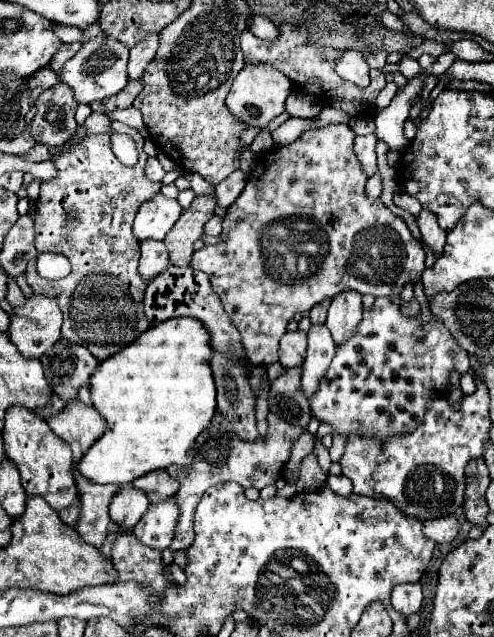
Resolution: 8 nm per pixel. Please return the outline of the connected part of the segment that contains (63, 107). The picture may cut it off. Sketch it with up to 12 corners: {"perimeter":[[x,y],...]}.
{"perimeter":[[58,83],[36,101],[30,135],[62,147],[76,133],[78,103]]}

